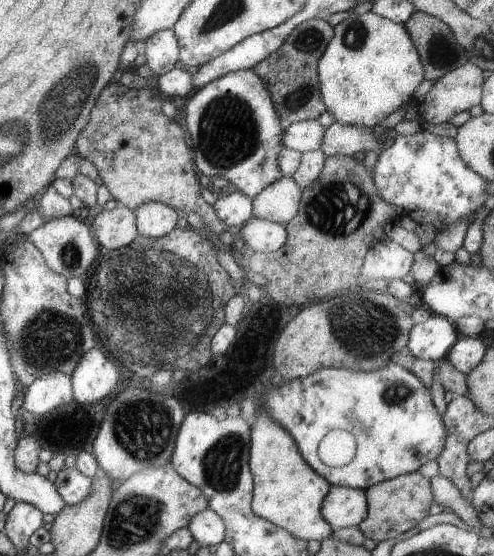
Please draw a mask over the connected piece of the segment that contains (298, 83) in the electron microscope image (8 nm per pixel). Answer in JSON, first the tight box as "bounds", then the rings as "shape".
{"bounds":[251,20,334,129],"shape":[[[307,20],[294,27],[290,36],[287,36],[276,51],[251,68],[265,85],[274,112],[285,125],[317,119],[318,123],[326,129],[334,123],[334,118],[322,104],[317,79],[318,61],[332,37],[333,28],[326,20]]]}

